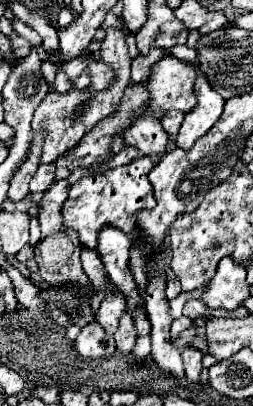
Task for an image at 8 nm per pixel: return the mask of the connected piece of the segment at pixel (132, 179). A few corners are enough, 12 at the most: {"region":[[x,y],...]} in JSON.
{"region":[[149,157],[81,177],[63,225],[95,249],[103,225],[125,233],[153,209]]}

